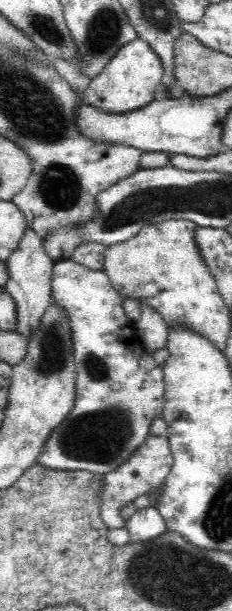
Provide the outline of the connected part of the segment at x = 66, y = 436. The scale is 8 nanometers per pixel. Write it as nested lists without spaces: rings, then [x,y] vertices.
[[[70,260],[55,262],[50,283],[51,302],[68,318],[76,366],[75,404],[67,418],[54,429],[40,455],[39,465],[54,470],[87,470],[108,475],[120,469],[148,439],[154,420],[162,418],[165,383],[161,364],[138,344],[135,322],[124,312],[123,296],[103,271],[88,269]]]

